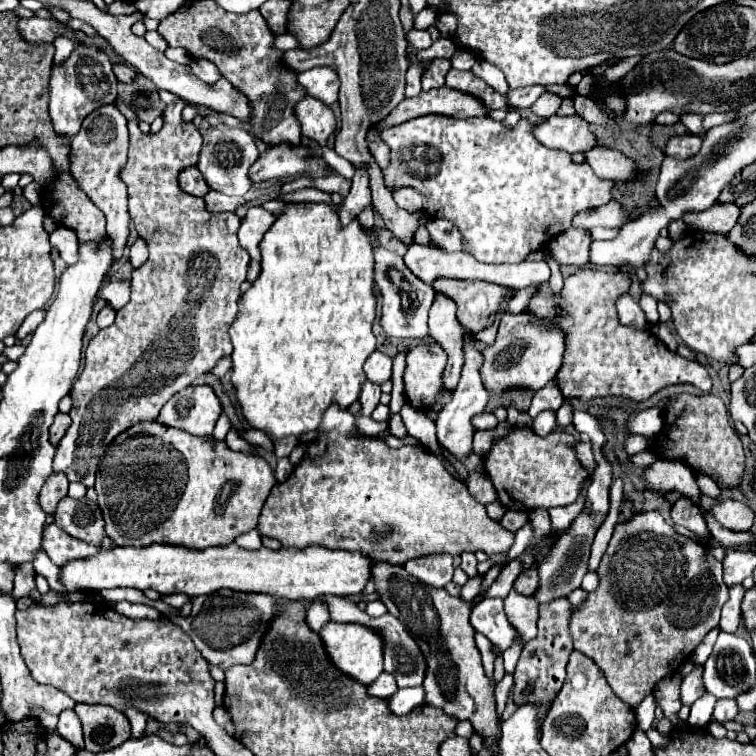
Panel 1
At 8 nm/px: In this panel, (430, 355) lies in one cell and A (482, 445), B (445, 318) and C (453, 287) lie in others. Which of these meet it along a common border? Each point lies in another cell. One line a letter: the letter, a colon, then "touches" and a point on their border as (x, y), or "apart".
A: apart
B: touches (446, 362)
C: apart

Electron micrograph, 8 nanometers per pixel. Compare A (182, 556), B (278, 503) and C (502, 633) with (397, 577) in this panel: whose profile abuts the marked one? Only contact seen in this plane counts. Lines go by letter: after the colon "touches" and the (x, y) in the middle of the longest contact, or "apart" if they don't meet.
A: touches (370, 569)
B: touches (388, 561)
C: touches (469, 620)

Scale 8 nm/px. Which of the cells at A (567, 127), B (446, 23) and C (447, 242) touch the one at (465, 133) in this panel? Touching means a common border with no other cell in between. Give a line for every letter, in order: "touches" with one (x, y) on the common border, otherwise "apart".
A: touches (546, 145)
B: apart
C: touches (453, 225)

